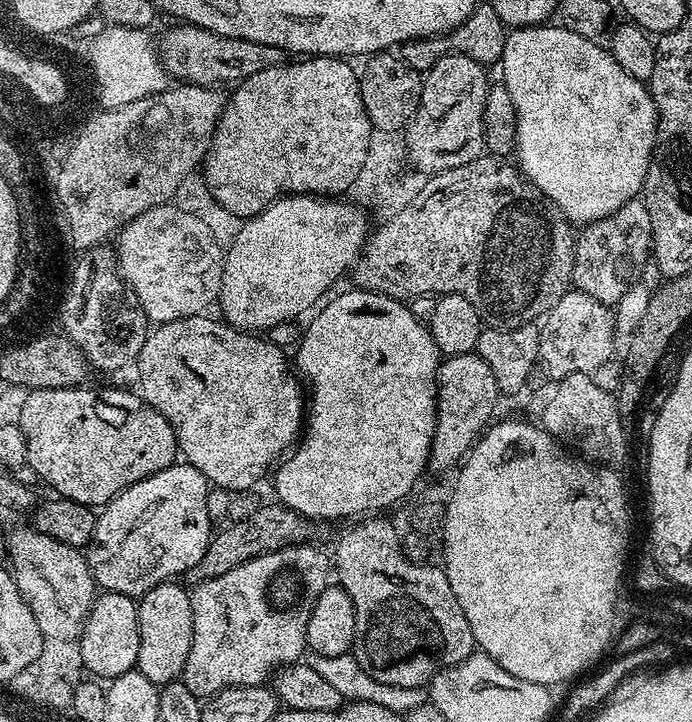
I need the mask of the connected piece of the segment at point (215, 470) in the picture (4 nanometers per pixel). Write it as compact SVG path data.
M201 314L156 324L138 354L134 371L140 379L139 395L170 422L179 455L197 468L209 485L244 494L267 472L269 475L273 465L299 441L306 423L306 392L278 345L215 319Z

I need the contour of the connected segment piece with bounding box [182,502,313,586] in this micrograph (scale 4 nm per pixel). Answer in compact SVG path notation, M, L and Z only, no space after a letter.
M272 502L269 508L263 506L249 511L243 518L237 519L236 524L224 528L213 535L211 542L206 546L206 554L202 554L199 562L194 562L190 570L186 570L182 580L185 585L195 586L206 582L210 578L218 578L226 574L226 570L234 570L234 566L242 566L255 556L261 556L263 552L270 552L273 548L282 548L286 544L295 544L309 539L313 525L304 516L300 516L294 510L285 508L279 502Z

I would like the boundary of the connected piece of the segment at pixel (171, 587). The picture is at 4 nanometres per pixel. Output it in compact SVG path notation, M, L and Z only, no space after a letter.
M180 582L159 584L139 597L136 609L140 627L136 668L158 686L175 681L184 671L186 658L190 654L190 642L194 636L189 589Z

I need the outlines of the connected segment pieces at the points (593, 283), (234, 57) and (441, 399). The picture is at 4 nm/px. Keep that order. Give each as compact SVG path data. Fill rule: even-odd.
M640 198L626 202L626 206L618 206L618 210L606 218L583 225L576 236L572 267L575 291L590 294L590 298L598 298L603 304L616 306L631 290L632 283L641 279L648 261L651 237L650 214Z
M183 22L175 26L177 28L170 29L158 40L158 55L165 72L176 82L209 86L231 85L250 78L250 74L270 70L286 60L286 54L278 46L266 46L262 42L250 42L246 38L214 34L205 28Z
M475 351L447 357L436 376L436 433L430 446L428 468L451 473L493 423L492 415L499 400L502 400L502 393L498 390L498 382L494 382L494 373Z

